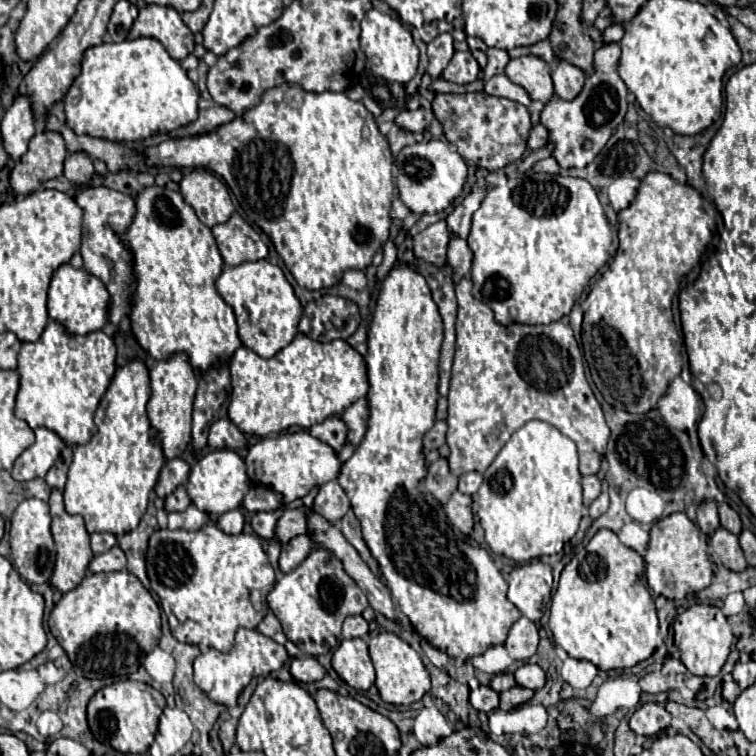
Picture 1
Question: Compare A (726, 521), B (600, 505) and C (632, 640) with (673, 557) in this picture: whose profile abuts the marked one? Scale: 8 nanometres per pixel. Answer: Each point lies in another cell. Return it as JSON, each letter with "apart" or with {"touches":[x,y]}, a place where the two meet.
{"A":"apart","B":"apart","C":{"touches":[644,577]}}

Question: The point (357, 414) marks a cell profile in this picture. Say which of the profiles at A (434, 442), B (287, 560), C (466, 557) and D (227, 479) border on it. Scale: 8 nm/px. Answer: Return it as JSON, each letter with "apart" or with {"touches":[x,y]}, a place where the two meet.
{"A":"apart","B":"apart","C":{"touches":[366,420]},"D":"apart"}

